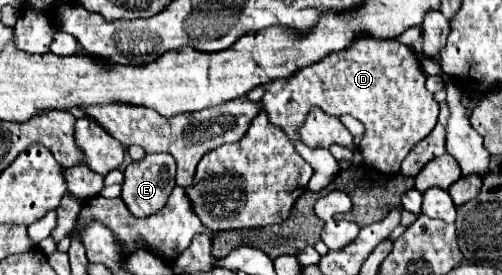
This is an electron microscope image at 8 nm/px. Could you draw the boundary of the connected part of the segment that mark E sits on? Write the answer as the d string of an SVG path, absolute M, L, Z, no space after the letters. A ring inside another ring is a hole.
M147 154L145 160L133 162L125 168L121 198L135 218L147 218L165 206L173 188L175 188L175 160L169 154Z

